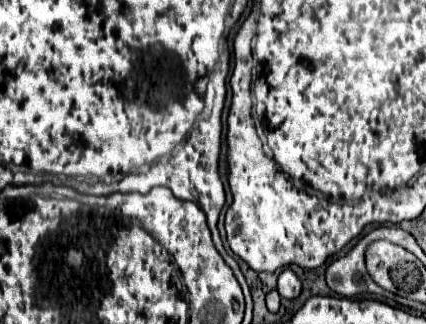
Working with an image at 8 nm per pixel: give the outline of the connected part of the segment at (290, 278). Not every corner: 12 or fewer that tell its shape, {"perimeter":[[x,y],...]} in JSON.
{"perimeter":[[293,270],[279,274],[277,290],[283,298],[301,294],[301,280]]}

